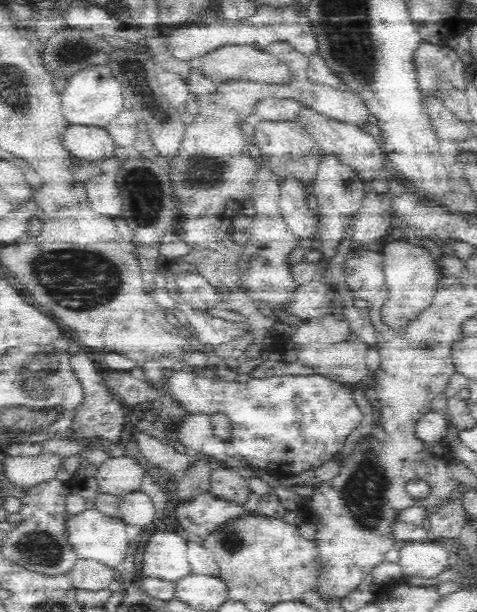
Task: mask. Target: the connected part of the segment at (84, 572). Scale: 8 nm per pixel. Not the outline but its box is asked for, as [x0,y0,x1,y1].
[68,559,119,590]

